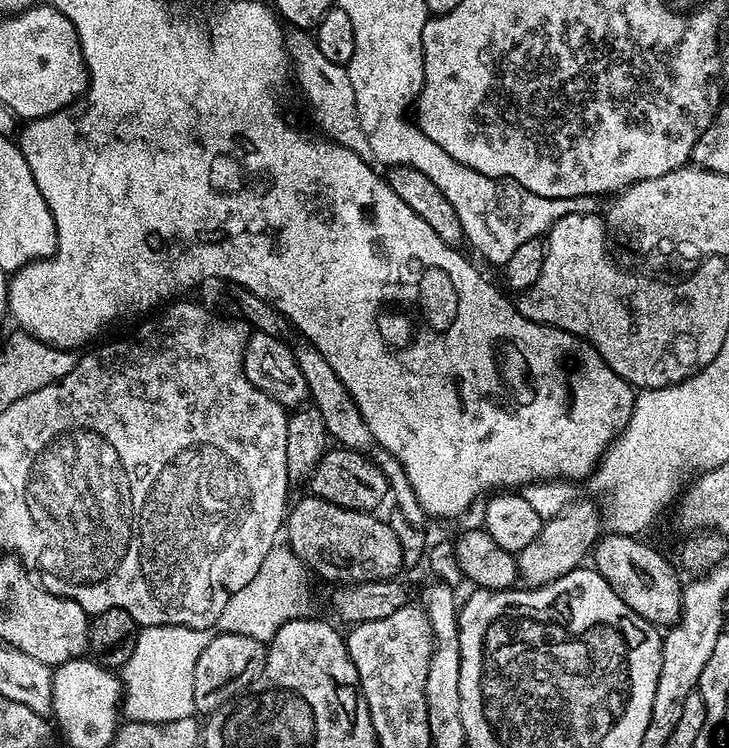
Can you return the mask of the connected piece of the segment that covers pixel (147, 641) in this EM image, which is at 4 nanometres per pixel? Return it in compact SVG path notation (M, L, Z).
M182 626L141 627L136 633L134 654L122 669L122 712L128 720L138 722L174 722L174 718L186 718L196 712L194 706L194 666L198 666L198 654L207 646L209 637L196 635L191 628Z

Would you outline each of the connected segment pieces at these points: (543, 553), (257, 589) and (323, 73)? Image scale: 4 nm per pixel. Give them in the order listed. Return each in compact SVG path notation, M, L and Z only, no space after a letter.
M572 504L569 508L567 505L558 515L545 519L538 538L534 538L534 542L530 542L530 546L526 546L518 554L520 580L525 585L540 588L570 574L570 570L585 563L601 535L601 509L596 509L592 504Z
M272 548L270 554L266 554L266 562L258 566L258 574L254 574L254 578L250 578L250 582L246 582L246 586L242 586L242 590L238 590L230 602L226 602L226 610L222 610L220 615L219 631L271 642L283 624L309 615L308 576L309 569L291 548Z
M292 28L284 37L288 47L290 68L294 80L300 83L300 92L306 103L312 107L312 116L321 128L323 135L334 144L354 150L362 159L371 161L370 141L366 138L366 130L362 130L362 122L358 118L358 106L354 98L354 85L350 82L347 67L338 62L330 62L326 54L318 46L315 35L303 28Z

